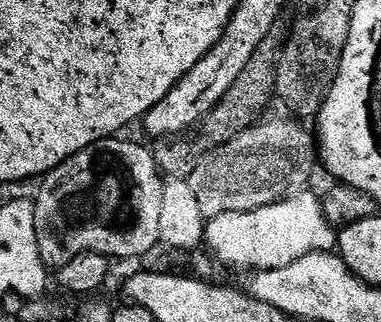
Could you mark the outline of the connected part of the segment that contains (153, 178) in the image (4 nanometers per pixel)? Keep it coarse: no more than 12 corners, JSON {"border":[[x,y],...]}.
{"border":[[104,139],[43,176],[45,267],[161,246],[155,154]]}

